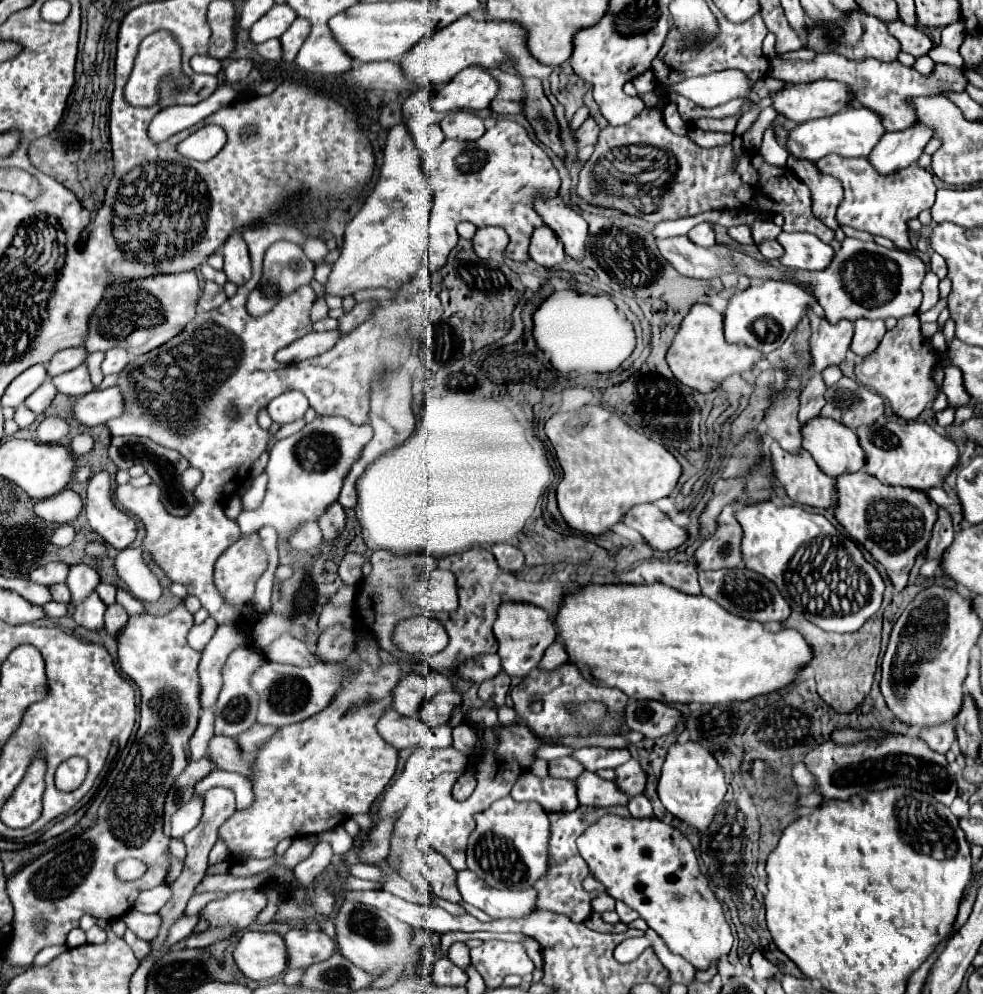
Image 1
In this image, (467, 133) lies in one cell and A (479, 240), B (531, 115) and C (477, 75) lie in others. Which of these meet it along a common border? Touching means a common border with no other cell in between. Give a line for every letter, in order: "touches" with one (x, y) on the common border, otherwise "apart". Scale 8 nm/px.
A: apart
B: apart
C: touches (466, 109)

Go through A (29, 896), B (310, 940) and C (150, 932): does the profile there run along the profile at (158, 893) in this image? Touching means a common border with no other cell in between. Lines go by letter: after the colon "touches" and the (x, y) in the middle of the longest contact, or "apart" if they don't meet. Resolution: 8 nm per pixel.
A: touches (145, 890)
B: apart
C: touches (144, 912)

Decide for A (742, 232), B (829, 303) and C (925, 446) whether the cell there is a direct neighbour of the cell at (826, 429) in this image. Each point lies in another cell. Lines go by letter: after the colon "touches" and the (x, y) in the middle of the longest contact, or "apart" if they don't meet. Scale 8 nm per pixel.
A: apart
B: apart
C: touches (861, 447)

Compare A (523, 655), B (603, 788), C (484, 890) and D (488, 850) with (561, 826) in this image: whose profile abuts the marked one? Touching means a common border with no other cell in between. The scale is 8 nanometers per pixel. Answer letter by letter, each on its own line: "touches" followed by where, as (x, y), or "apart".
A: apart
B: touches (603, 807)
C: touches (537, 897)
D: touches (547, 850)

